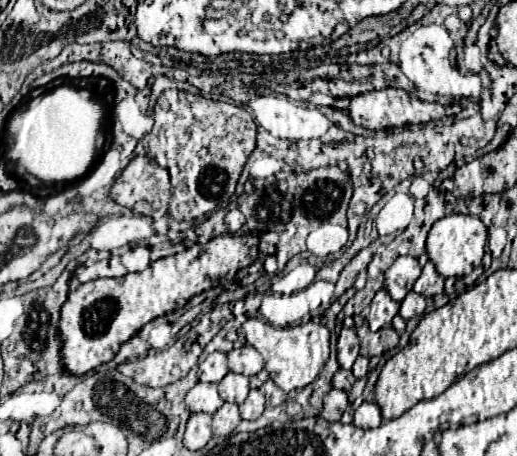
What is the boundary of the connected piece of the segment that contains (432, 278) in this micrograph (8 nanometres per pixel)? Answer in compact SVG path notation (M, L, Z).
M427 262L427 264L423 266L421 276L415 280L413 290L415 290L417 294L429 298L429 296L435 296L435 294L443 294L443 282L445 282L445 278L435 270L433 262Z

